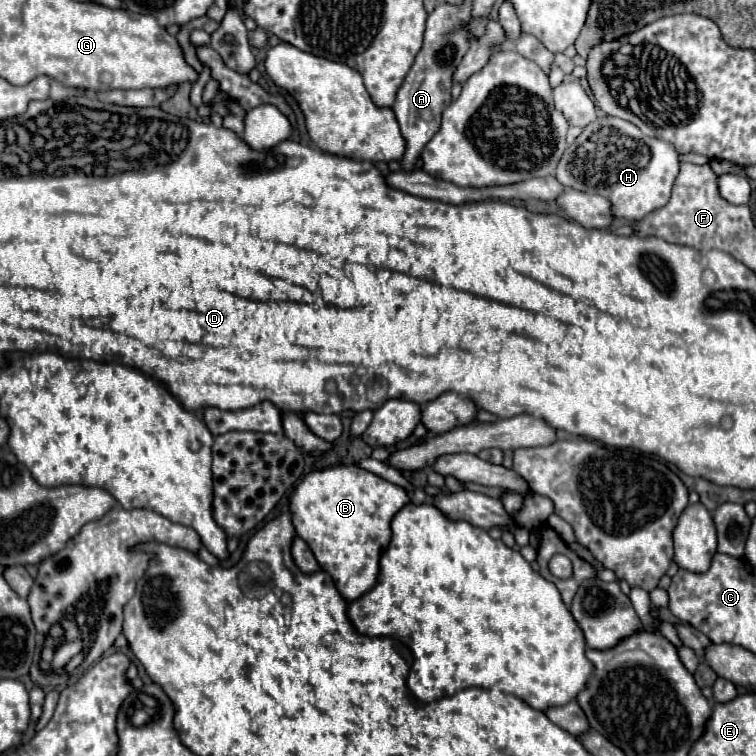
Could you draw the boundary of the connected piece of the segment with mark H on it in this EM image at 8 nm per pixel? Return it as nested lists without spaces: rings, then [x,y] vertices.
[[[613,116],[597,118],[595,122],[585,126],[583,134],[565,150],[565,158],[561,158],[557,166],[557,180],[563,186],[609,198],[613,204],[613,214],[617,218],[627,218],[627,220],[641,220],[649,212],[665,206],[671,198],[671,188],[673,188],[677,174],[679,174],[679,152],[675,150],[671,142],[645,136],[631,122],[613,118]]]

